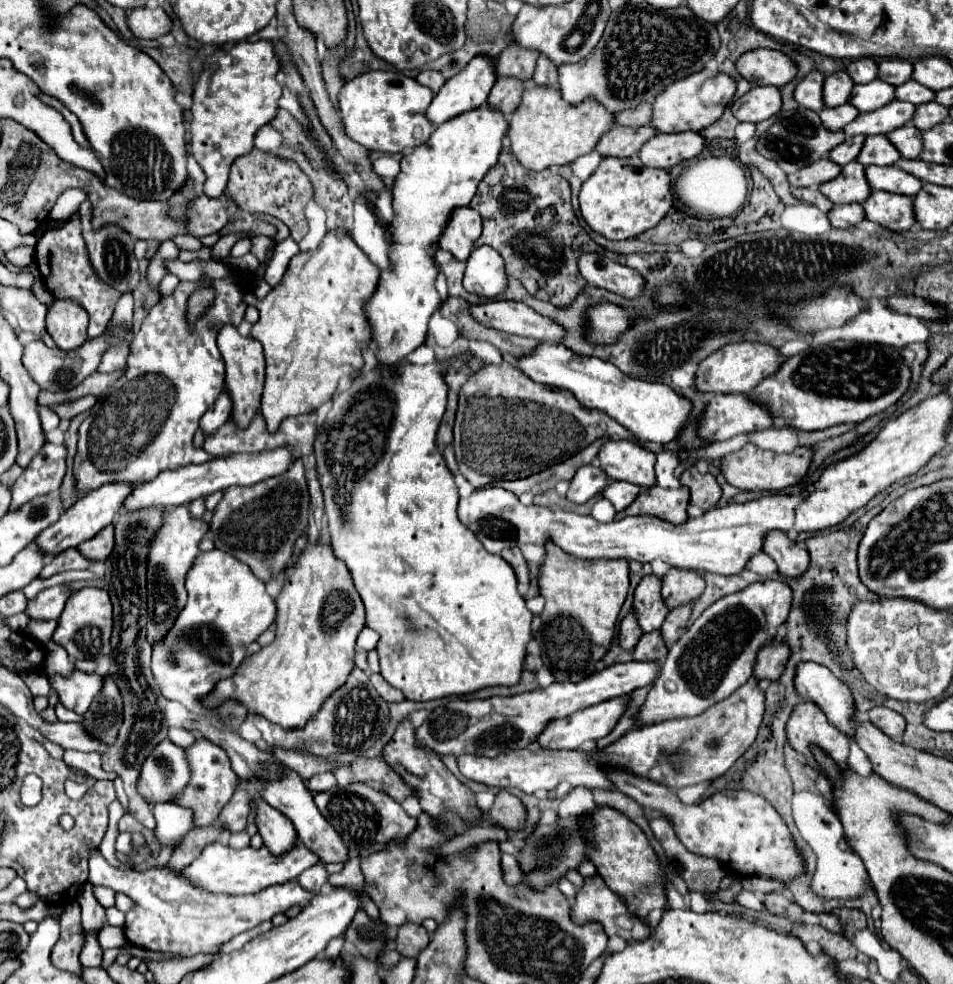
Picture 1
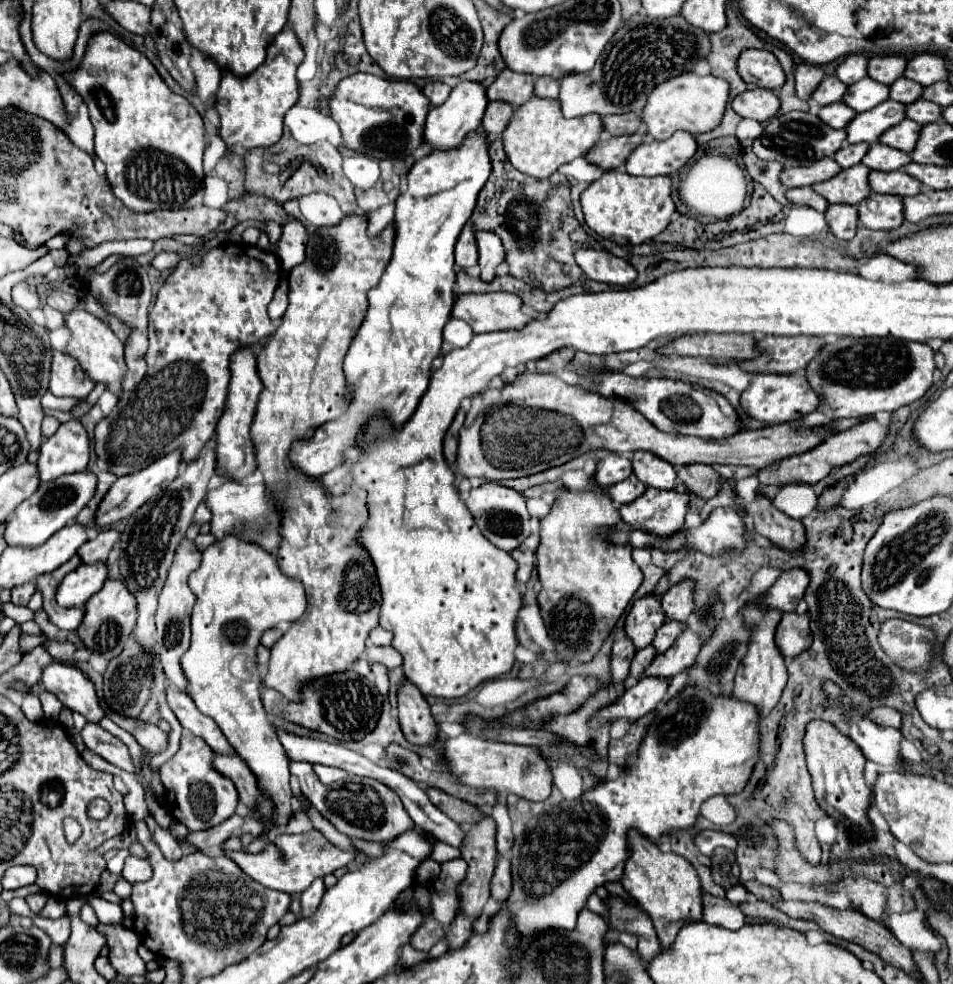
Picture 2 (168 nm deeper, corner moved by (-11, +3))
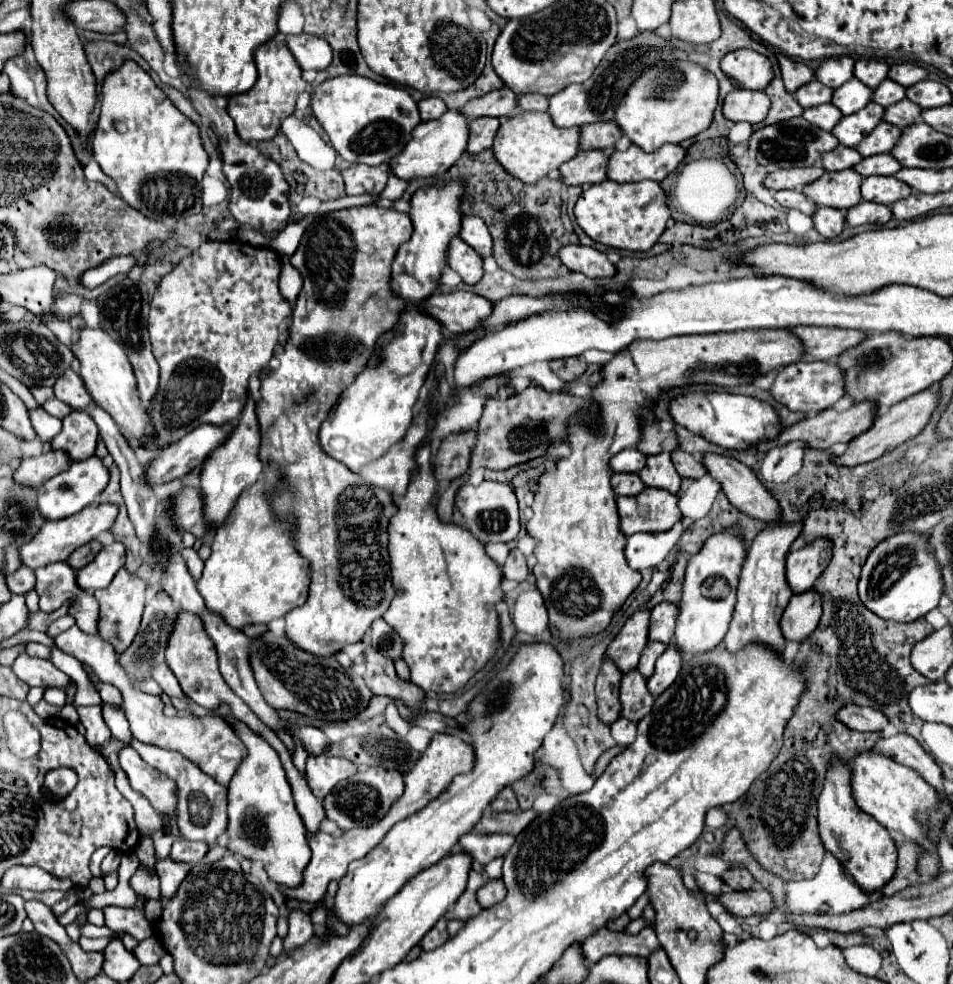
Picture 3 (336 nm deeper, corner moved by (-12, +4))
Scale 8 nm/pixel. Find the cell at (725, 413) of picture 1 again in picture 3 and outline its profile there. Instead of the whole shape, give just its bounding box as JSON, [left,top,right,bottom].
[770,361,844,415]

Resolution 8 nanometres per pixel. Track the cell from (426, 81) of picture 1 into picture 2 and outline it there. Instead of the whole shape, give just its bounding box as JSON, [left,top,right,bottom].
[423,80,451,106]

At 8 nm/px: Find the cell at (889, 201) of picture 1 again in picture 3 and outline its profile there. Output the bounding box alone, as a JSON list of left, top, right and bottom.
[846,201,892,227]

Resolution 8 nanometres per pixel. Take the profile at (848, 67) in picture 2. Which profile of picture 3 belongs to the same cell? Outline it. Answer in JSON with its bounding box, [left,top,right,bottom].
[814,57,854,89]

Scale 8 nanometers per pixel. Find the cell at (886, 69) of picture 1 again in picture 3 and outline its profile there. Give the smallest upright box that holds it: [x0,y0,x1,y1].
[854,59,888,89]

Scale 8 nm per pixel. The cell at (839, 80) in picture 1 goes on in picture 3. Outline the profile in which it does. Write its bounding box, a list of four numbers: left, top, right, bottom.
[794,81,832,109]

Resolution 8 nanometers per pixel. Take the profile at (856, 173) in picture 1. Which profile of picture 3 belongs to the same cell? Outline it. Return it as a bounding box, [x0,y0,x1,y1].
[802,169,862,209]

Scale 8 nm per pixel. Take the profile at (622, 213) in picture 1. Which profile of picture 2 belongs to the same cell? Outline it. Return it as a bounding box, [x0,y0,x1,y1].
[581,170,675,244]

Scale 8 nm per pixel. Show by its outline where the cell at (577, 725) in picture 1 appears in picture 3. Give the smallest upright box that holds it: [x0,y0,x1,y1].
[648,643,682,697]

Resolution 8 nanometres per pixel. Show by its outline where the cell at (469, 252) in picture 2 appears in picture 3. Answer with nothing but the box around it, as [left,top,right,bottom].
[448,237,484,285]

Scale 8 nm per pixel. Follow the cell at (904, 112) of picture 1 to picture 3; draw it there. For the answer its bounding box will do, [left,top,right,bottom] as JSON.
[832,103,884,147]

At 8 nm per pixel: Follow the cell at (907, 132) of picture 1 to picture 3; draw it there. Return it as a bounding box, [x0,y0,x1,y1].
[856,121,900,157]

